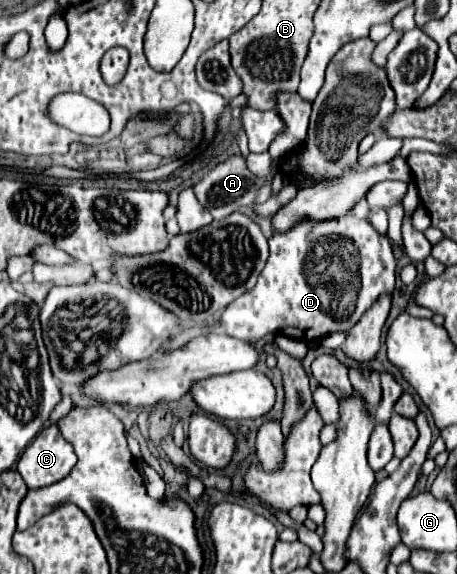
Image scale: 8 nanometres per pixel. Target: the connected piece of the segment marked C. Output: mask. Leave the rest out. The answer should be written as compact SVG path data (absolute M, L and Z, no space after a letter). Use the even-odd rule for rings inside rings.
M48 425L24 449L18 461L18 473L28 489L40 489L62 481L76 461L72 445L62 437L56 425Z

